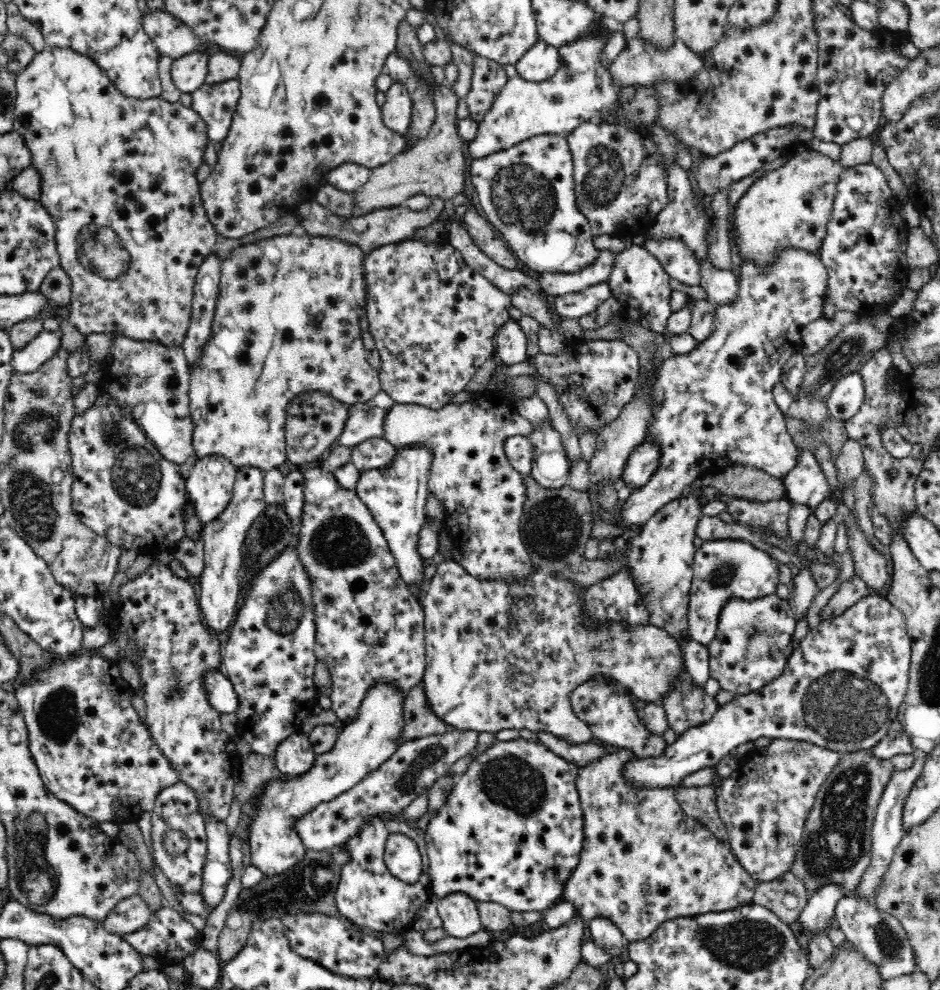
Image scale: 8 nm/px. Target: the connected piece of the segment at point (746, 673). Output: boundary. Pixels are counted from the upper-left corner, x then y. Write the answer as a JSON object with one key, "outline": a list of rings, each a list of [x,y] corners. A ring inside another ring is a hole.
{"outline":[[[770,594],[752,602],[728,600],[718,620],[716,638],[707,647],[710,678],[718,680],[719,688],[735,697],[756,692],[780,678],[794,652],[796,624],[790,599]]]}

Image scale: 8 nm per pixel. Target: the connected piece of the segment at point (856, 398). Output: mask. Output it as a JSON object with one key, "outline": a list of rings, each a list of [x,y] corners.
{"outline":[[[859,371],[846,374],[835,384],[827,404],[834,419],[846,421],[865,404],[865,381]]]}

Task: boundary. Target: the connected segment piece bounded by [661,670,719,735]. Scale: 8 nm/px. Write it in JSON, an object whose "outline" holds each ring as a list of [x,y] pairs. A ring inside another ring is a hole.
{"outline":[[[684,670],[682,680],[674,686],[674,690],[662,698],[669,728],[681,735],[689,728],[701,725],[710,720],[719,703],[714,696],[709,696],[704,687],[696,688]]]}

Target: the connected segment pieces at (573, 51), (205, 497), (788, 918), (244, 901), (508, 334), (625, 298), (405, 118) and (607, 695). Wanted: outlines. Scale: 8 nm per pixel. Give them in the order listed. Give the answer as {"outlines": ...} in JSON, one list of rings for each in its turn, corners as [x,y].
{"outlines":[[[[596,13],[596,24],[586,34],[565,42],[558,48],[558,70],[545,81],[523,82],[518,76],[509,78],[500,94],[496,96],[490,110],[479,122],[478,134],[468,143],[472,158],[482,158],[490,153],[500,152],[520,144],[533,136],[566,136],[584,121],[598,120],[608,124],[623,125],[627,130],[640,134],[647,130],[644,123],[620,121],[618,108],[620,96],[625,87],[610,74],[610,64],[602,60],[608,40],[617,32],[619,24]]],[[[220,455],[200,457],[195,462],[190,474],[185,478],[187,506],[192,509],[193,516],[202,526],[214,522],[233,500],[234,482],[236,482],[239,467],[231,460]]],[[[790,872],[776,880],[758,882],[753,896],[753,904],[769,909],[787,924],[799,920],[808,900],[804,882]]],[[[308,849],[305,860],[297,864],[294,870],[286,872],[284,875],[266,876],[265,880],[258,884],[258,887],[242,889],[226,916],[225,926],[218,938],[216,953],[220,961],[232,960],[238,954],[246,942],[248,931],[254,920],[265,916],[281,919],[282,914],[288,910],[331,914],[331,916],[337,916],[346,926],[352,927],[344,917],[338,916],[336,904],[334,904],[333,892],[334,888],[338,886],[342,866],[334,862],[333,852]]],[[[505,320],[495,336],[494,358],[501,364],[515,365],[526,360],[526,332],[518,321]]],[[[631,244],[616,254],[612,272],[608,277],[608,285],[612,296],[620,303],[622,315],[626,315],[630,322],[664,335],[673,352],[676,355],[683,355],[696,350],[700,341],[687,335],[669,338],[664,332],[668,317],[672,313],[670,304],[673,292],[670,286],[671,279],[659,260],[651,255],[646,248]]],[[[393,81],[385,92],[386,100],[382,106],[382,119],[388,127],[396,129],[401,135],[412,121],[412,99],[404,81]]],[[[588,679],[574,687],[567,698],[574,714],[590,727],[593,738],[612,746],[613,749],[629,750],[634,757],[646,759],[662,756],[669,746],[662,735],[646,728],[642,723],[639,708],[634,706],[629,696],[613,692],[601,682],[589,682]]]]}

